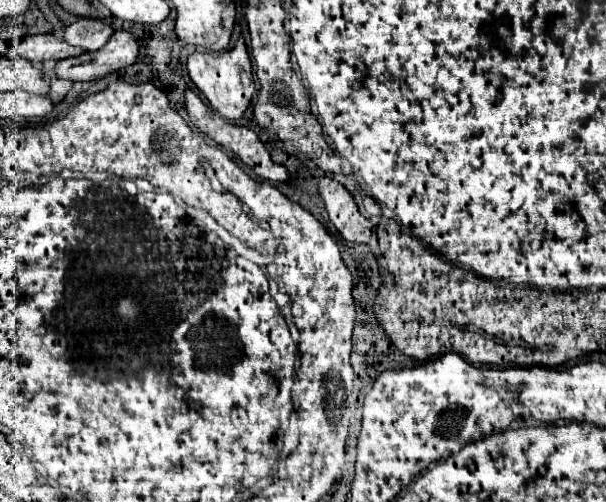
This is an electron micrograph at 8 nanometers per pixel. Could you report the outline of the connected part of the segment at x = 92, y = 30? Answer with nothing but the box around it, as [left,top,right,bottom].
[65,17,113,51]

